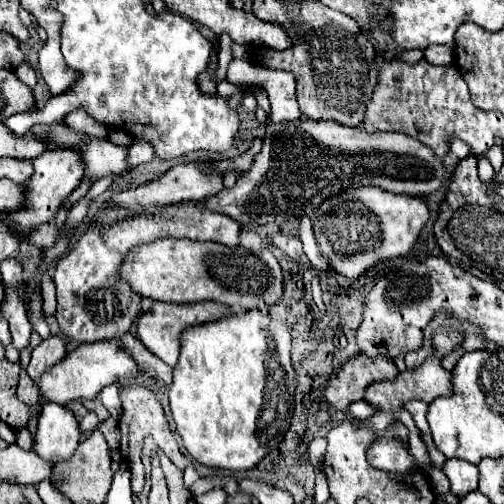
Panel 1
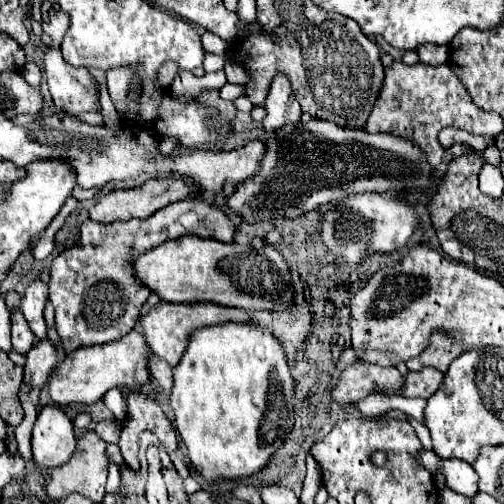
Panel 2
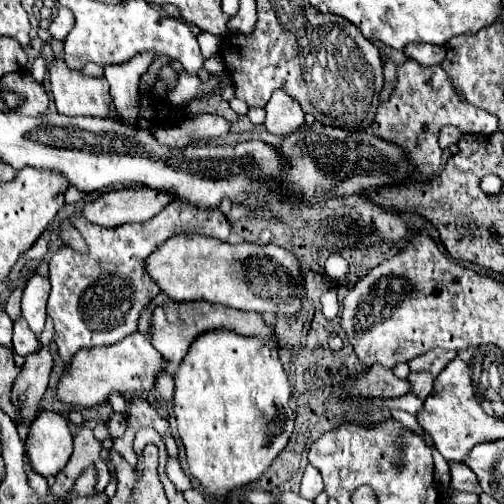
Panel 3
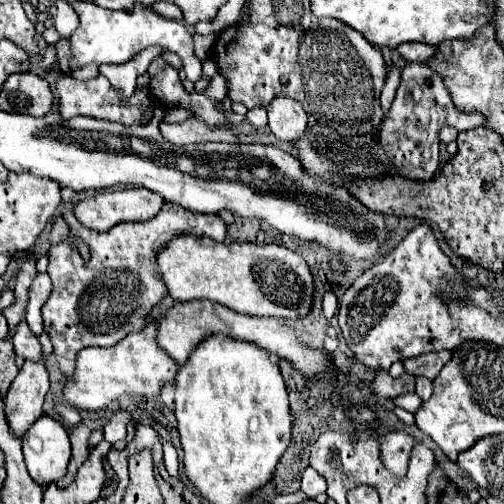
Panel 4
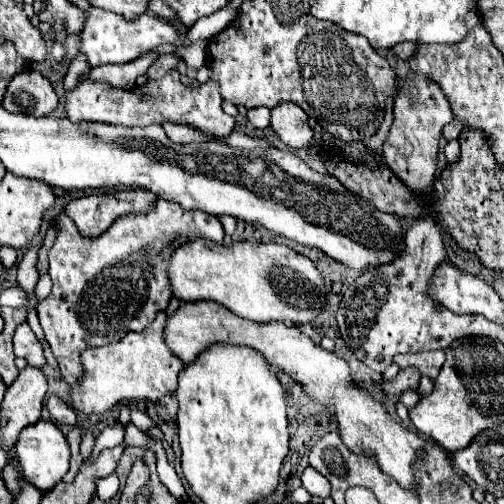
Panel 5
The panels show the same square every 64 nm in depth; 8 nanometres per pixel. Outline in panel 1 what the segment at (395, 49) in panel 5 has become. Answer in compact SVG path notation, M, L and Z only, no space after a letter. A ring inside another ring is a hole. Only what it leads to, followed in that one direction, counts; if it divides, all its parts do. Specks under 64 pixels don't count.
M430 46L424 50L424 58L432 64L454 64L454 48L452 46Z

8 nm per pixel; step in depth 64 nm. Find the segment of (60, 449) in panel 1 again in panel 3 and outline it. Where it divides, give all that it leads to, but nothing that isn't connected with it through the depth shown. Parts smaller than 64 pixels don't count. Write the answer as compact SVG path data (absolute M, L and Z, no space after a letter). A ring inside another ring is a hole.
M40 412L26 436L30 468L44 478L56 476L72 454L72 432L68 420L54 412Z

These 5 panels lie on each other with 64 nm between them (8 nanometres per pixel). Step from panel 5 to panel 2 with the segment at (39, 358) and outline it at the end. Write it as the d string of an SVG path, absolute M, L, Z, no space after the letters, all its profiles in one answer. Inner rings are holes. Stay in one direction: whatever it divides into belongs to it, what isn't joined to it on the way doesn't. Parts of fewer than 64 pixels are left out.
M20 310L12 312L12 344L14 344L14 350L20 354L26 354L36 344L36 336L32 334Z

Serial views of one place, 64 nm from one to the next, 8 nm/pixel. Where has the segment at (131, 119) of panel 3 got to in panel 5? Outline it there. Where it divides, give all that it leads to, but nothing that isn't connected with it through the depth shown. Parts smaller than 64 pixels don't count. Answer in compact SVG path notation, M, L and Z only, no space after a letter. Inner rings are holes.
M160 46L156 52L148 52L146 56L134 60L134 62L128 62L128 64L106 64L106 66L98 66L98 68L90 68L86 80L102 80L102 82L108 82L112 86L118 86L118 88L134 88L136 84L136 78L146 74L148 66L156 60L158 54L164 54L164 52L174 52L176 48L174 46Z

